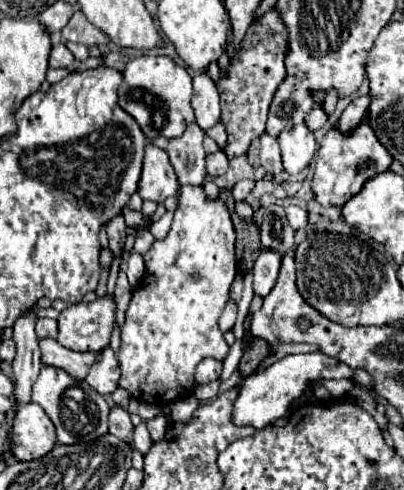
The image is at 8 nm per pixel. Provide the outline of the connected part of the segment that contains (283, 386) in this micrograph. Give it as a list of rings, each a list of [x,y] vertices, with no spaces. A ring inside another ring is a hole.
[[[321,351],[305,353],[305,355],[287,355],[273,365],[265,367],[263,371],[255,371],[247,377],[243,377],[237,383],[237,399],[233,403],[233,423],[239,427],[255,427],[263,429],[267,425],[273,425],[279,417],[287,415],[287,407],[299,399],[305,393],[305,387],[309,381],[325,381],[325,379],[343,379],[351,377],[353,369],[341,363],[335,357],[329,357]]]

